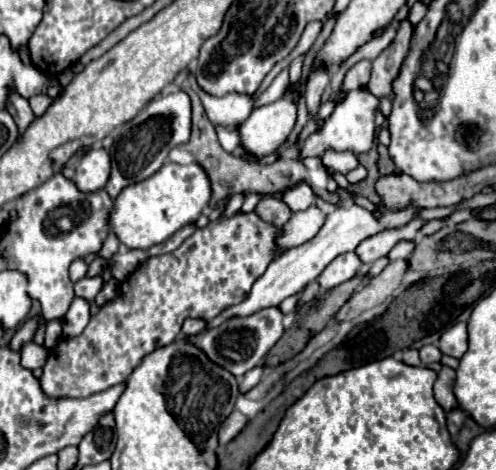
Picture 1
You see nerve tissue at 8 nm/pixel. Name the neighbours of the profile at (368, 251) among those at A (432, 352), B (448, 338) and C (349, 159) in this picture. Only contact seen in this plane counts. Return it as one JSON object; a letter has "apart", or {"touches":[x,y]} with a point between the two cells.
{"A":"apart","B":"apart","C":"apart"}

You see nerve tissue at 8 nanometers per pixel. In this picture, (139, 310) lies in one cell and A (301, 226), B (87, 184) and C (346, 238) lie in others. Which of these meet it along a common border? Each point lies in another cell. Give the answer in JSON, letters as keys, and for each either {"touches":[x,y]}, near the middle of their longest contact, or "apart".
{"A":{"touches":[274,242]},"B":"apart","C":{"touches":[248,292]}}

